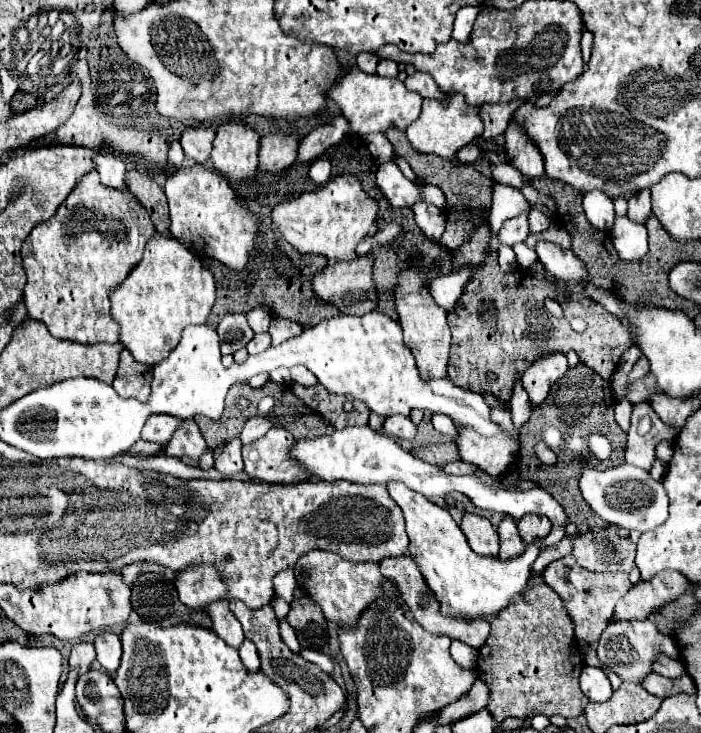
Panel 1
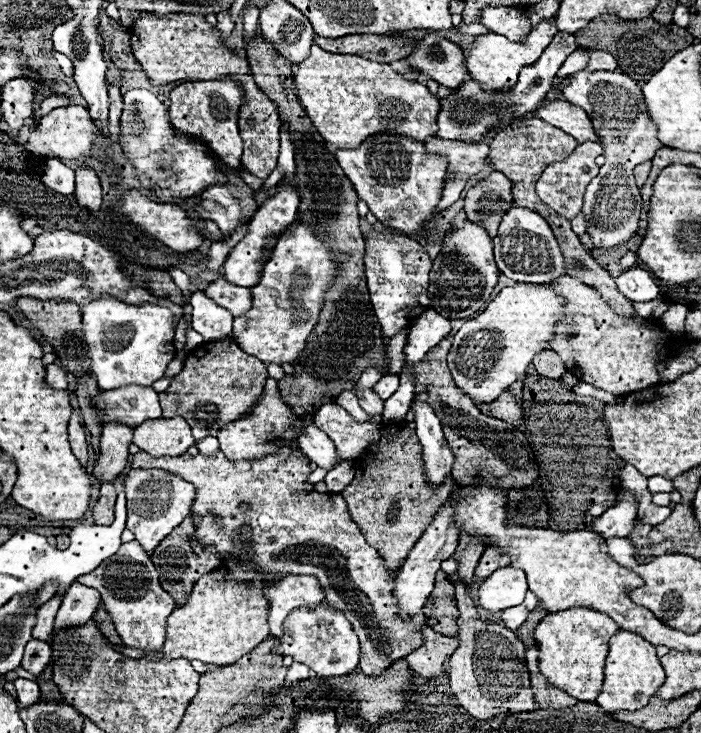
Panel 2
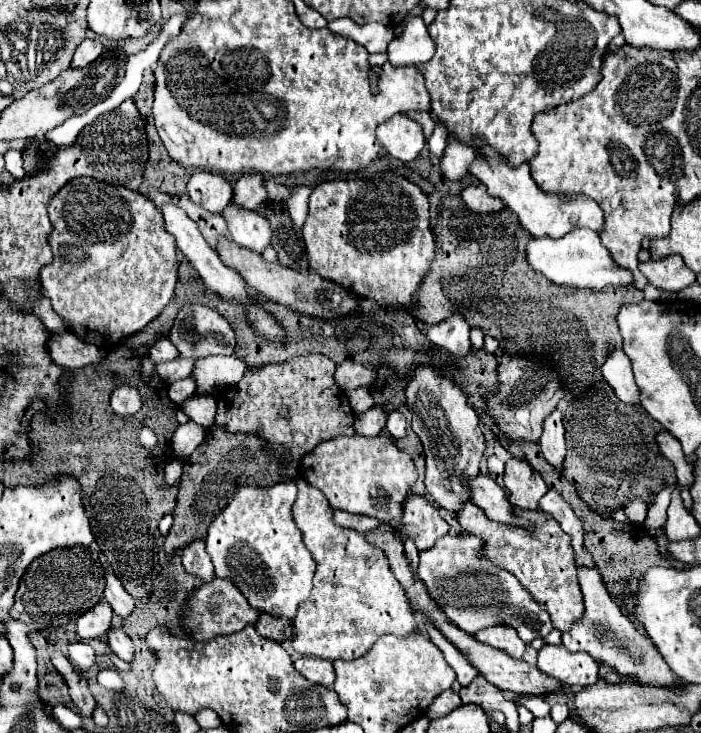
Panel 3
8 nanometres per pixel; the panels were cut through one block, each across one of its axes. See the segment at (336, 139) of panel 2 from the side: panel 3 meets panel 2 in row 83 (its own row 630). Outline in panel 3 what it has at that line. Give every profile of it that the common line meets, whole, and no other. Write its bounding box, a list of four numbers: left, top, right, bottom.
[292,480,418,660]

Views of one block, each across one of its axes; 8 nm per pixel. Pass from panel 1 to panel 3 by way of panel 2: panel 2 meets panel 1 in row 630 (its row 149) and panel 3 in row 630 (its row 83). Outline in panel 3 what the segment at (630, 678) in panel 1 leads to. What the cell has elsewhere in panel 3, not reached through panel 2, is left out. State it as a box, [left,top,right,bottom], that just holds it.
[562,566,680,686]

